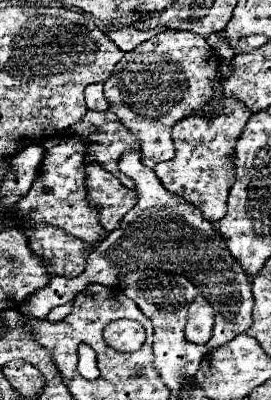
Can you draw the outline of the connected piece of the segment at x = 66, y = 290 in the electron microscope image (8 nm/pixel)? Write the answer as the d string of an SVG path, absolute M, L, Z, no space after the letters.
M128 147L118 159L118 167L124 175L134 179L138 203L124 217L122 225L112 231L96 249L90 253L86 271L74 279L54 277L46 287L32 293L24 305L20 305L20 313L32 313L32 317L44 319L50 309L70 303L80 291L84 291L92 283L116 287L120 279L136 269L164 269L178 275L184 275L192 281L198 291L208 299L208 303L216 311L214 335L206 343L206 347L218 349L220 345L232 341L236 335L248 331L252 325L252 287L244 269L236 263L236 259L228 253L224 239L216 233L214 225L206 221L200 209L188 205L188 201L170 193L156 173L148 169L140 159L140 149Z

